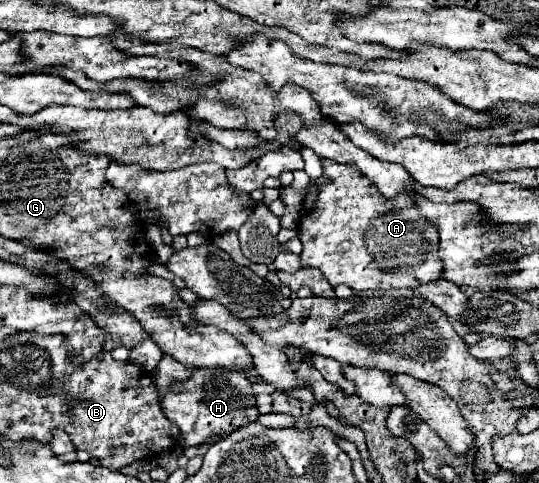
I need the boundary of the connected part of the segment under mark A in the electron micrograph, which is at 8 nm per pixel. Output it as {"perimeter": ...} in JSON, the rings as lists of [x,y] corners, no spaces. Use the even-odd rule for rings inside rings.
{"perimeter":[[[323,159],[323,167],[325,167],[325,171],[323,171],[321,179],[309,183],[307,197],[305,197],[305,203],[303,203],[303,213],[301,213],[301,223],[299,223],[299,227],[301,227],[301,243],[303,243],[301,267],[317,267],[333,287],[345,283],[345,285],[349,285],[349,287],[355,289],[355,291],[367,291],[367,289],[383,289],[383,291],[385,291],[385,289],[393,289],[393,287],[397,287],[397,289],[399,289],[399,287],[417,287],[417,285],[421,285],[421,283],[429,283],[429,281],[435,281],[435,279],[441,277],[443,267],[441,267],[439,255],[433,255],[433,251],[437,251],[437,243],[439,243],[439,241],[437,241],[437,229],[435,229],[431,223],[427,223],[427,221],[417,213],[417,209],[415,209],[413,201],[409,199],[409,195],[403,193],[403,195],[397,195],[395,199],[385,199],[385,197],[379,193],[379,189],[377,189],[369,179],[365,179],[355,167],[351,167],[351,165],[341,165],[341,163],[333,163],[333,161],[329,161],[329,159]]]}

